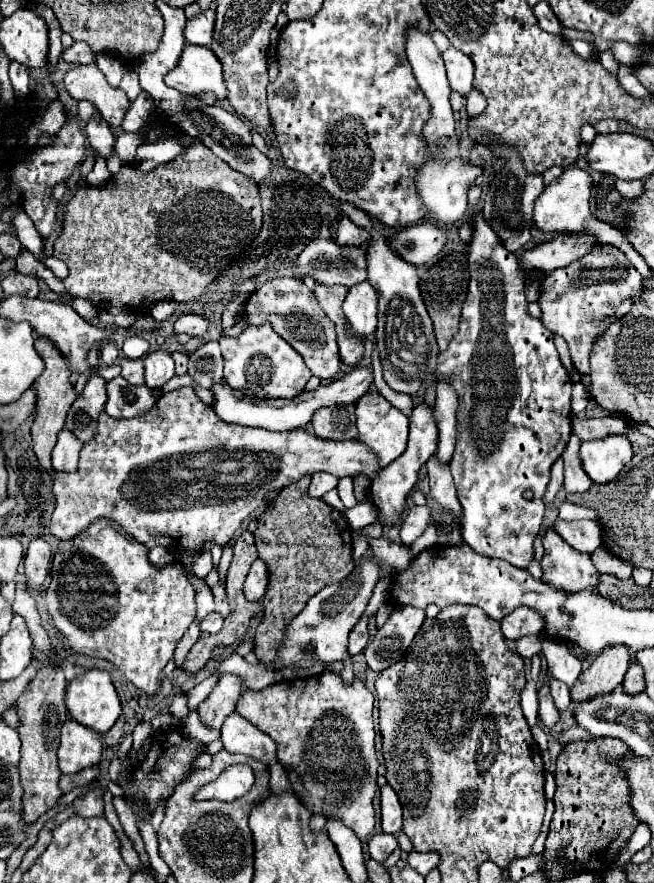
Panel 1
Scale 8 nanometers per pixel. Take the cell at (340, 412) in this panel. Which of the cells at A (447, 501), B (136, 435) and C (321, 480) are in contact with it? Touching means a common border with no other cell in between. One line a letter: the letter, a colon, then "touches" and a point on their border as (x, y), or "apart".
A: apart
B: touches (332, 439)
C: apart

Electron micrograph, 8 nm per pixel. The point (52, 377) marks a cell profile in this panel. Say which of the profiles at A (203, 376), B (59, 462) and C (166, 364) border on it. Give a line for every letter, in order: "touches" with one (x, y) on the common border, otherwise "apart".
A: apart
B: touches (53, 448)
C: apart

